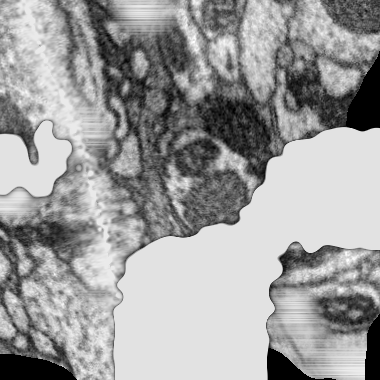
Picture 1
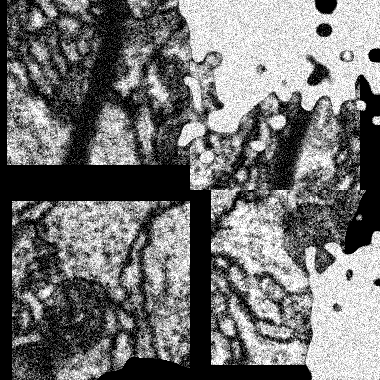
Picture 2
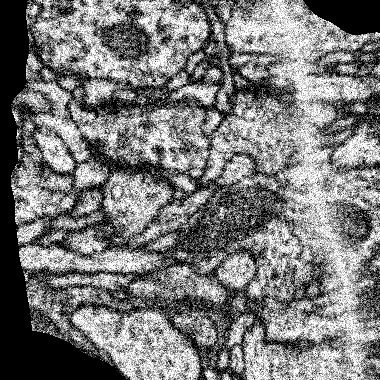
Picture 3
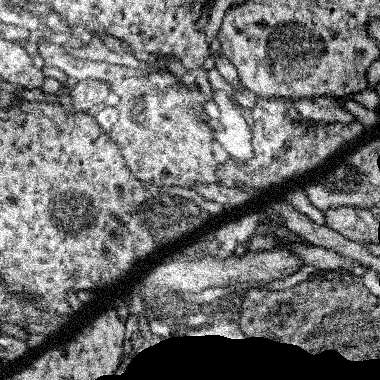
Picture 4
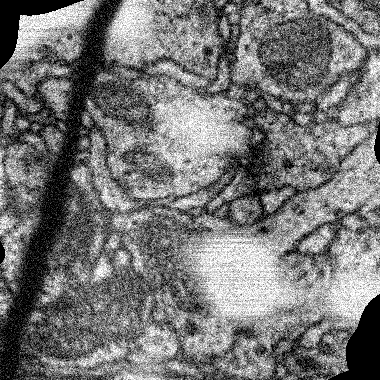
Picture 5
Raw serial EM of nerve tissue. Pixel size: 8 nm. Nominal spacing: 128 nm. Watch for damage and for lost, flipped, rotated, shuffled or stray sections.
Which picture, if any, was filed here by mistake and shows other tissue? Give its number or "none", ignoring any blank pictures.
1

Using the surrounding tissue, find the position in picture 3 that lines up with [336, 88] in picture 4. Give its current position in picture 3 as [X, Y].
[80, 69]

